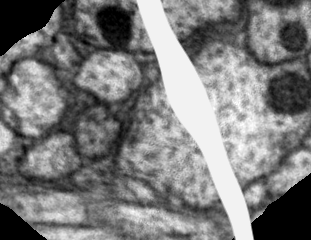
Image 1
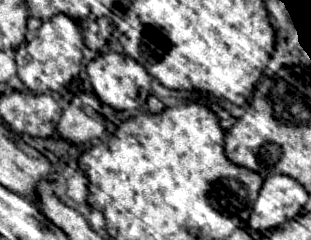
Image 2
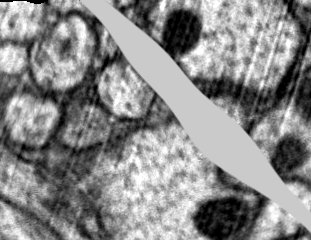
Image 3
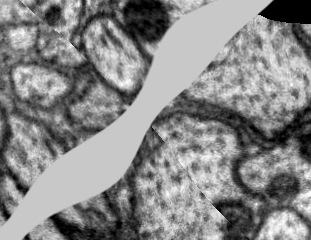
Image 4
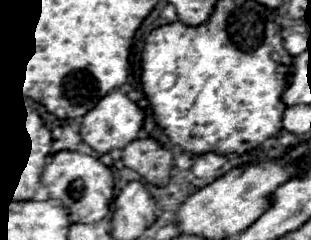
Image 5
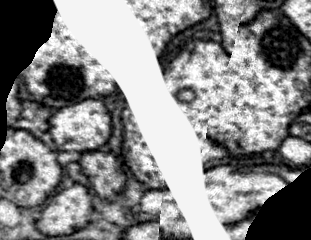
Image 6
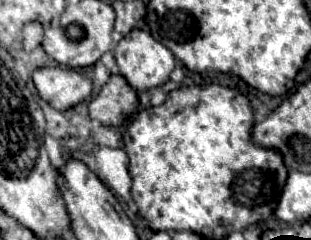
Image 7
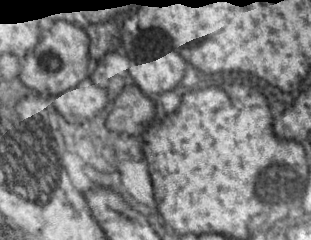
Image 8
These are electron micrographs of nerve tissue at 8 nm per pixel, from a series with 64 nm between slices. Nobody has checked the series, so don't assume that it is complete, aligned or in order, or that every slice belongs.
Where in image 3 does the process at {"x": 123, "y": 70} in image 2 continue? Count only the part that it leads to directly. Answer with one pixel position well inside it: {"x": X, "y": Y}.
{"x": 123, "y": 94}

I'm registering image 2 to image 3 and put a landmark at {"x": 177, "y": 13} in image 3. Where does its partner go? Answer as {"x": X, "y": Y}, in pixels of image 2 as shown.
{"x": 147, "y": 24}

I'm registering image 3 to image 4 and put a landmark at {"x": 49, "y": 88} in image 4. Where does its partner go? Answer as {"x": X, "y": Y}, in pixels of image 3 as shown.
{"x": 44, "y": 122}

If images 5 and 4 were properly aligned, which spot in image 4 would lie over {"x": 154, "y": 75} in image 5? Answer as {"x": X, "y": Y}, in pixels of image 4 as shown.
{"x": 187, "y": 123}

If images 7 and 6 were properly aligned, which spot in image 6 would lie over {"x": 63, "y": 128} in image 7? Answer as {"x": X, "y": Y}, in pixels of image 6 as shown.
{"x": 108, "y": 225}

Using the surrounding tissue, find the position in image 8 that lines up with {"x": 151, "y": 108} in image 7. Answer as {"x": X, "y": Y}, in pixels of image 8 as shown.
{"x": 165, "y": 115}

